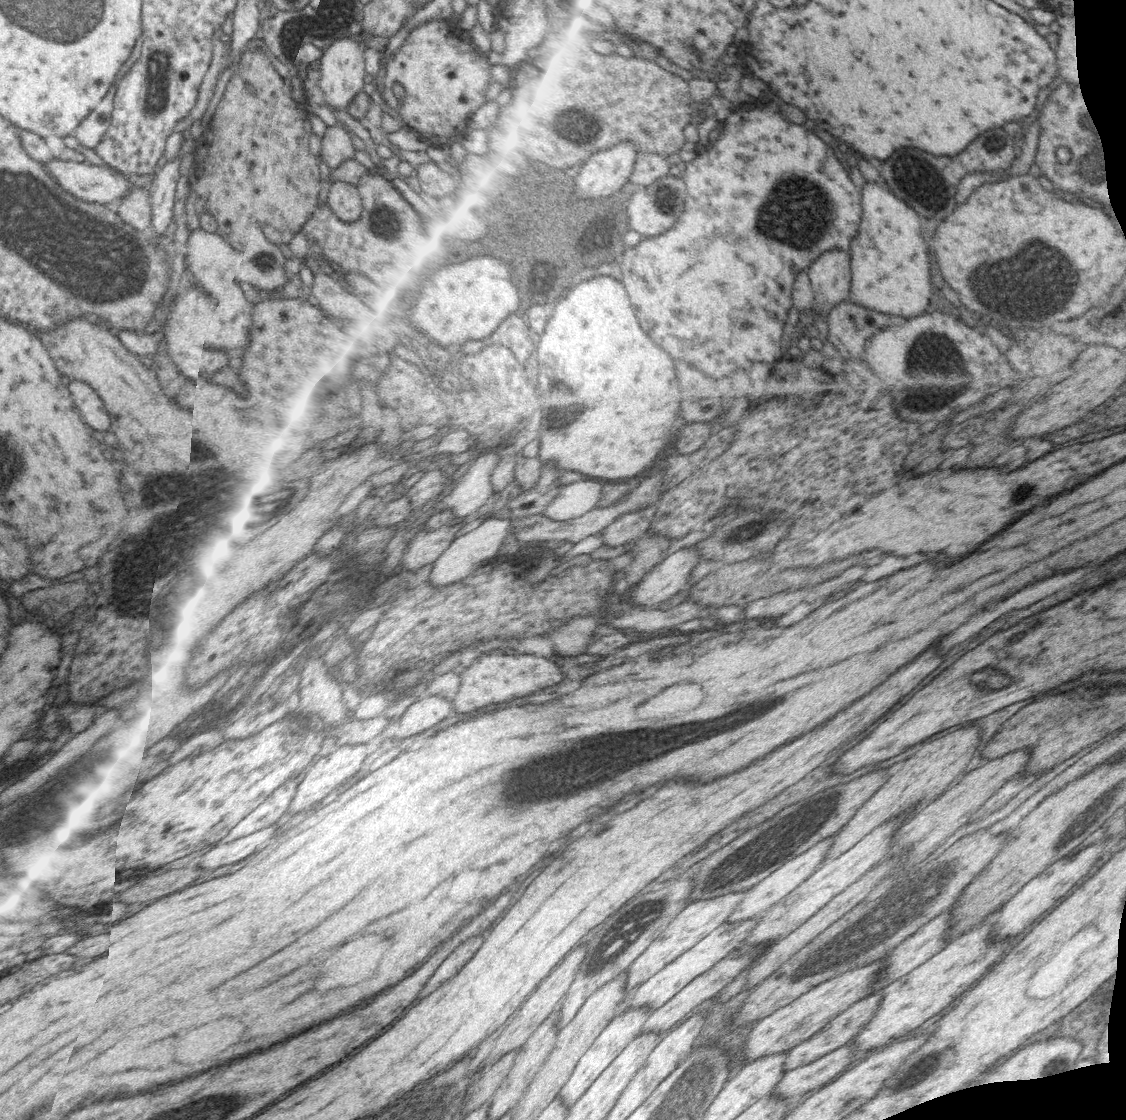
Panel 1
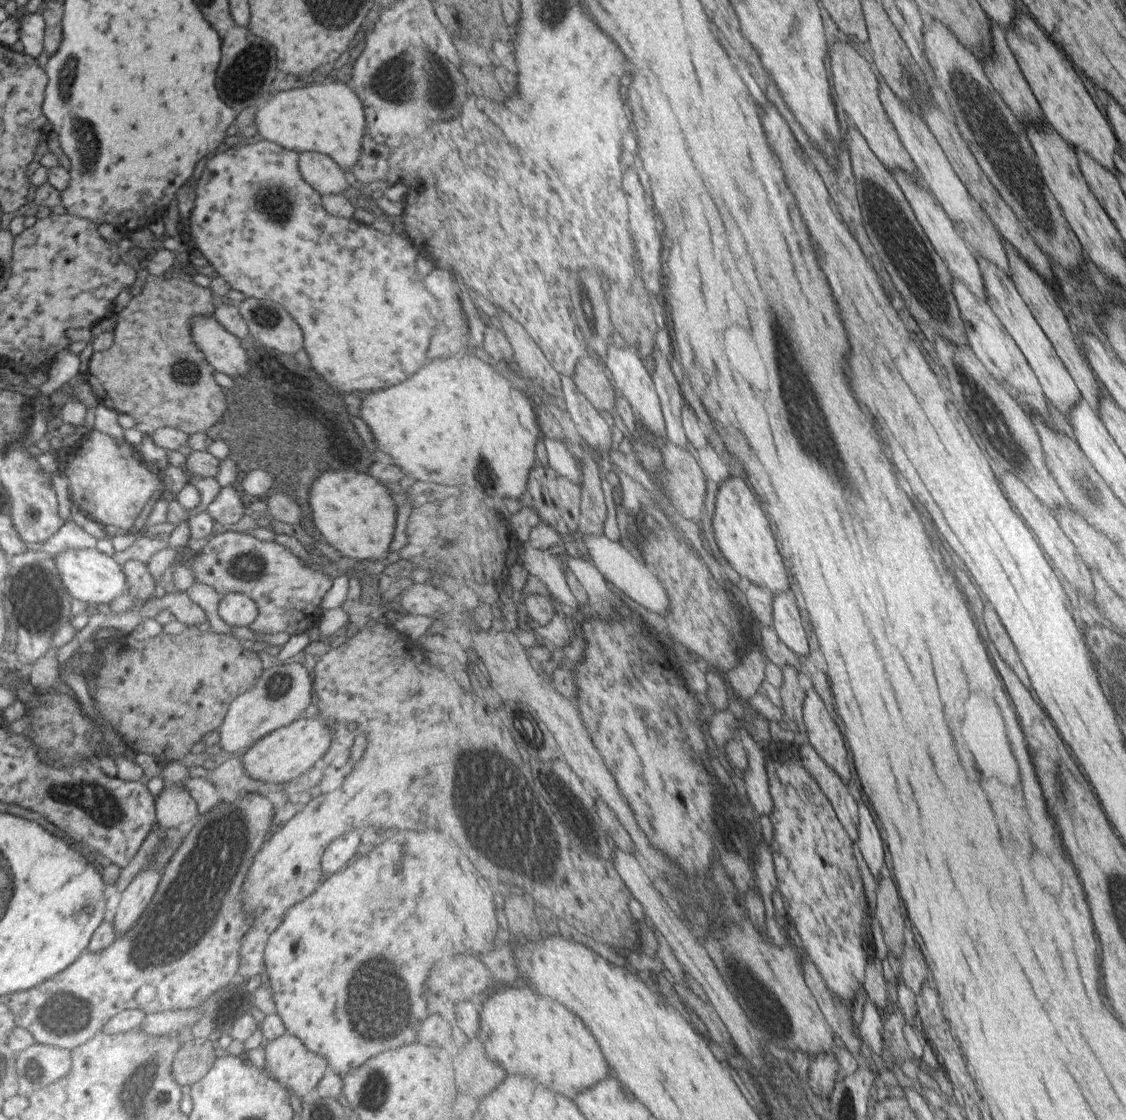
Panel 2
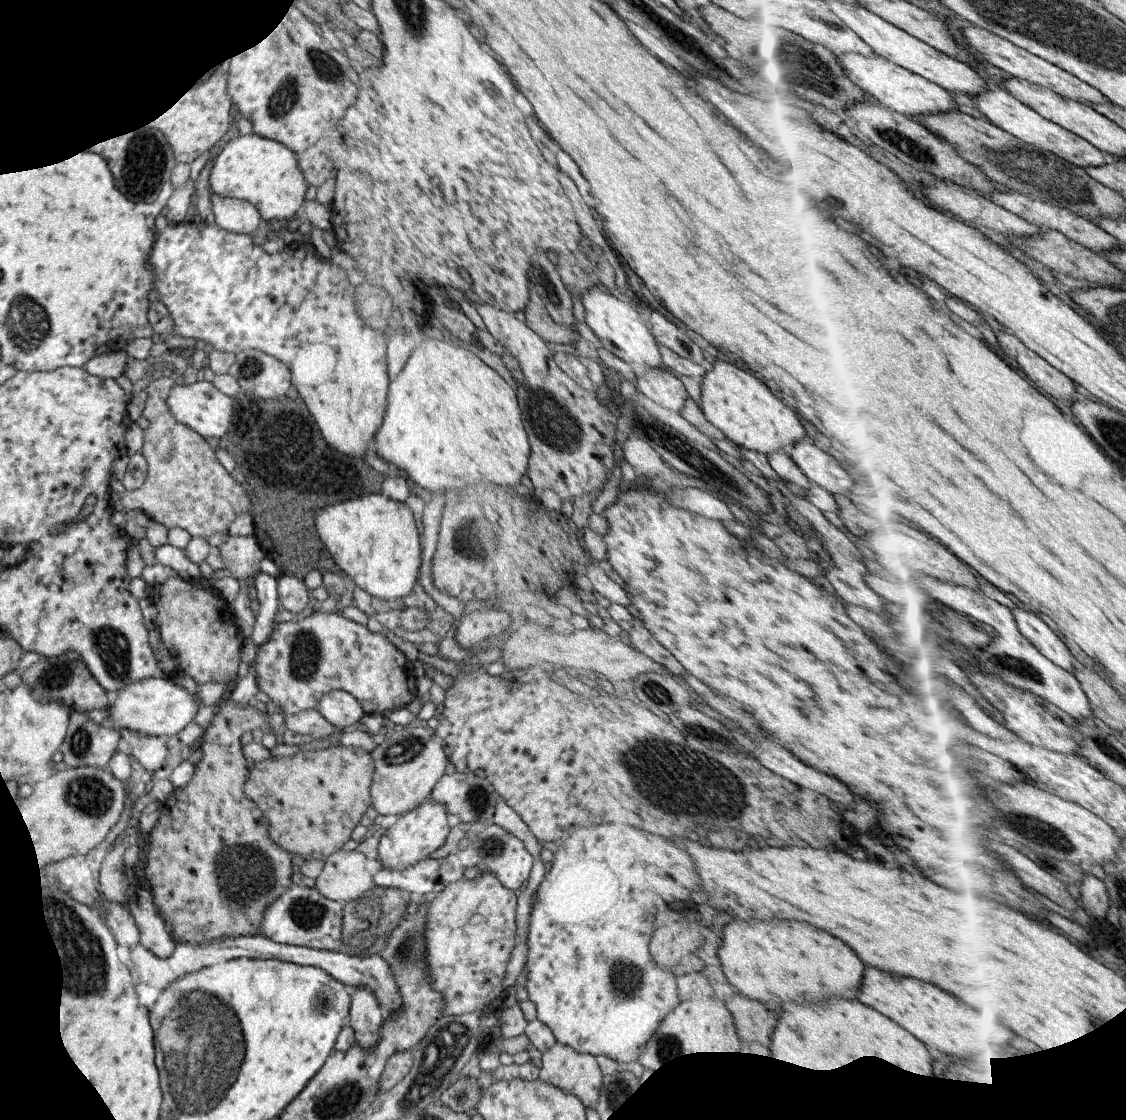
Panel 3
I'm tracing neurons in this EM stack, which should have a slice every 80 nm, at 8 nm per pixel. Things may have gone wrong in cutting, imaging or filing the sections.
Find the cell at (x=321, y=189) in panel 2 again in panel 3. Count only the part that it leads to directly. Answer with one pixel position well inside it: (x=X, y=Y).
(x=238, y=216)

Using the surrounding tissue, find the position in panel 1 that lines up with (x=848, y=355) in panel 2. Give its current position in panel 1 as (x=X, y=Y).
(x=676, y=799)

